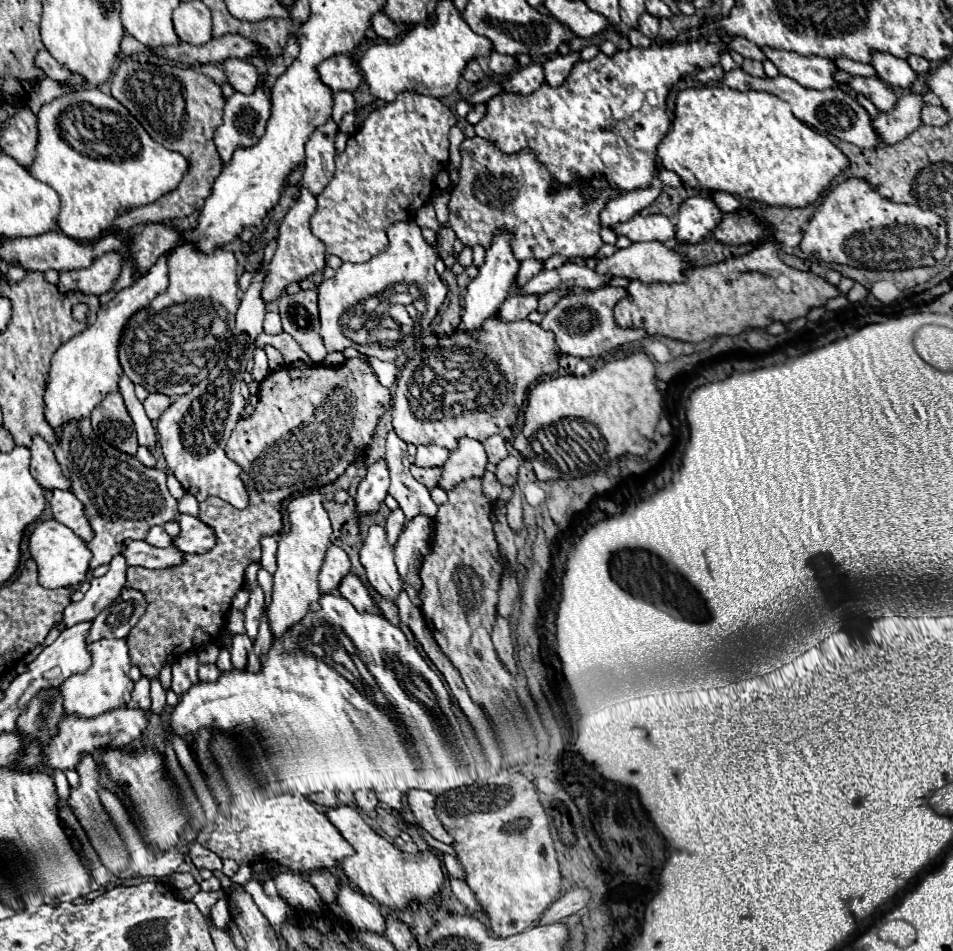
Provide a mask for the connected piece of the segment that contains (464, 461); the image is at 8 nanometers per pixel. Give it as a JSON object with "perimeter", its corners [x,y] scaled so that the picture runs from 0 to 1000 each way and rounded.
{"perimeter":[[[487,458],[481,463],[481,471],[472,475],[468,488],[464,490],[464,501],[458,511],[470,517],[485,505],[506,501],[510,494],[510,486],[512,484],[508,469],[502,463],[493,463]]]}

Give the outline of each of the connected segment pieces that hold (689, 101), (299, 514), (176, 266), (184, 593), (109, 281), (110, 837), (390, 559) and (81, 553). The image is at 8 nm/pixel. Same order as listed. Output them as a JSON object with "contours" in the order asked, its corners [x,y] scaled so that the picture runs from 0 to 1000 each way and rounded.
{"contours":[[[[760,88],[720,93],[709,103],[707,128],[699,145],[690,151],[690,166],[699,179],[714,185],[716,193],[735,204],[764,202],[774,208],[793,210],[806,217],[842,219],[854,212],[869,193],[890,175],[890,166],[863,141],[837,128],[829,111],[806,97],[768,95]]],[[[329,515],[323,519],[313,519],[300,530],[302,545],[304,545],[304,559],[294,568],[290,580],[292,599],[288,601],[288,623],[285,623],[285,633],[281,637],[283,662],[288,669],[296,669],[306,656],[315,654],[323,644],[336,639],[334,601],[348,564],[346,545],[338,526],[340,522],[334,515]]],[[[168,233],[151,236],[151,240],[145,246],[136,248],[132,263],[143,280],[143,292],[155,288],[157,280],[162,280],[168,269],[174,269],[178,299],[174,307],[166,309],[157,318],[157,328],[143,328],[130,343],[126,364],[124,364],[126,385],[141,404],[151,406],[155,412],[168,412],[174,416],[195,414],[201,410],[204,404],[212,402],[218,395],[218,391],[227,385],[233,368],[237,366],[239,353],[243,353],[246,330],[252,322],[248,269],[233,261],[227,261],[222,265],[212,265],[201,254],[191,250],[189,240],[180,236],[168,236]]],[[[378,376],[363,379],[357,387],[350,385],[323,385],[323,387],[304,387],[298,385],[290,391],[283,391],[273,402],[273,416],[267,435],[254,440],[235,475],[241,484],[252,490],[254,507],[260,515],[260,532],[256,536],[243,534],[239,528],[218,522],[210,528],[208,545],[225,557],[227,574],[214,583],[193,583],[193,591],[187,595],[155,599],[155,597],[134,597],[132,618],[147,620],[153,629],[153,644],[145,652],[145,656],[132,669],[132,677],[136,681],[139,698],[147,702],[149,711],[162,715],[168,711],[172,698],[180,698],[189,688],[206,686],[212,677],[227,673],[235,658],[235,648],[241,641],[243,627],[256,618],[256,597],[264,593],[264,589],[273,589],[273,564],[292,562],[296,555],[294,530],[302,522],[311,517],[325,515],[329,511],[340,511],[350,507],[369,486],[374,473],[380,475],[392,461],[392,450],[397,440],[403,435],[403,427],[409,423],[409,410],[403,408],[390,387]]],[[[113,265],[97,273],[92,282],[63,286],[63,294],[59,301],[65,309],[86,307],[86,309],[107,311],[118,303],[126,284],[128,284],[128,269],[124,265]]],[[[86,793],[86,797],[84,797],[84,801],[82,801],[82,805],[80,805],[80,812],[82,812],[82,816],[84,816],[84,826],[73,833],[71,845],[76,848],[76,852],[78,852],[80,860],[84,862],[86,871],[90,873],[90,877],[92,877],[92,881],[94,881],[99,894],[101,894],[103,900],[105,900],[105,906],[107,906],[118,919],[124,921],[124,919],[128,919],[128,917],[134,913],[134,896],[132,896],[132,890],[130,890],[130,885],[126,883],[126,879],[124,879],[120,866],[115,864],[115,858],[111,856],[111,852],[109,852],[107,845],[105,845],[105,839],[103,839],[103,818],[105,818],[105,816],[103,816],[103,810],[105,810],[103,799],[101,799],[97,793]]],[[[388,553],[378,576],[378,593],[382,595],[388,616],[401,629],[413,633],[422,616],[413,593],[413,580],[411,574],[405,570],[401,553]]],[[[59,547],[42,549],[29,566],[29,578],[36,591],[40,593],[40,614],[46,618],[63,618],[63,616],[80,616],[92,604],[92,591],[97,583],[90,572],[67,551]]]]}

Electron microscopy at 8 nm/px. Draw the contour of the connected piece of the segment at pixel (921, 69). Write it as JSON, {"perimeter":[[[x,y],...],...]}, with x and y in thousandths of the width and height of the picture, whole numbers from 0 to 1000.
{"perimeter":[[[953,59],[953,67],[961,78],[972,78],[976,74],[976,65],[970,63],[967,59]]]}

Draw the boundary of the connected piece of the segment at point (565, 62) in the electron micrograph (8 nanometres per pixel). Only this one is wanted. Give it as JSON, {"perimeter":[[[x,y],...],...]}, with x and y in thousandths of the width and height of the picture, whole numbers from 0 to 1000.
{"perimeter":[[[598,55],[594,59],[583,59],[579,63],[575,63],[571,67],[571,76],[573,76],[573,86],[577,90],[588,90],[596,80],[598,74],[602,72],[602,67],[609,63],[607,55]]]}

